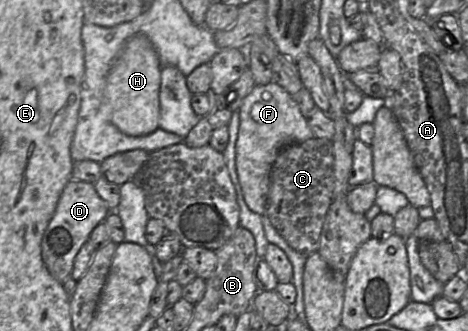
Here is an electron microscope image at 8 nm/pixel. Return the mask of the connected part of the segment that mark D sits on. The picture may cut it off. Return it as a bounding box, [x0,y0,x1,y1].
[42,180,111,284]

